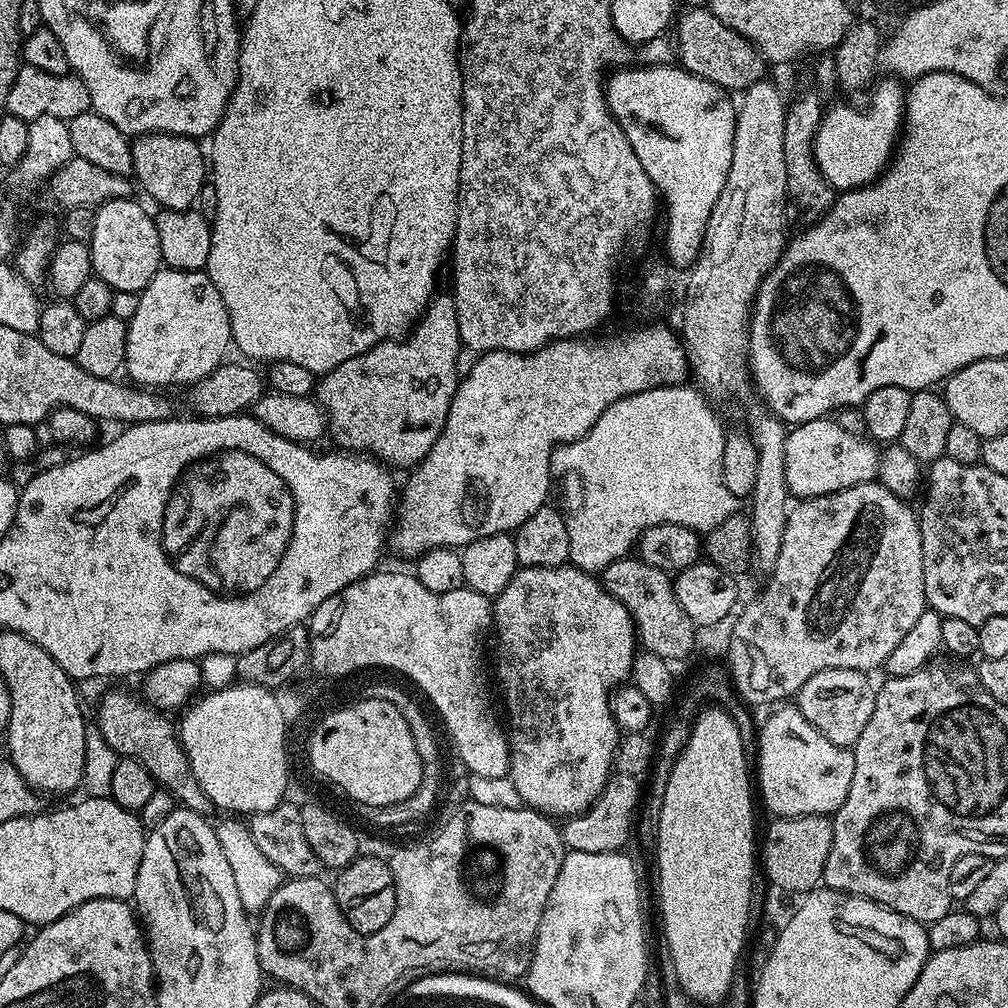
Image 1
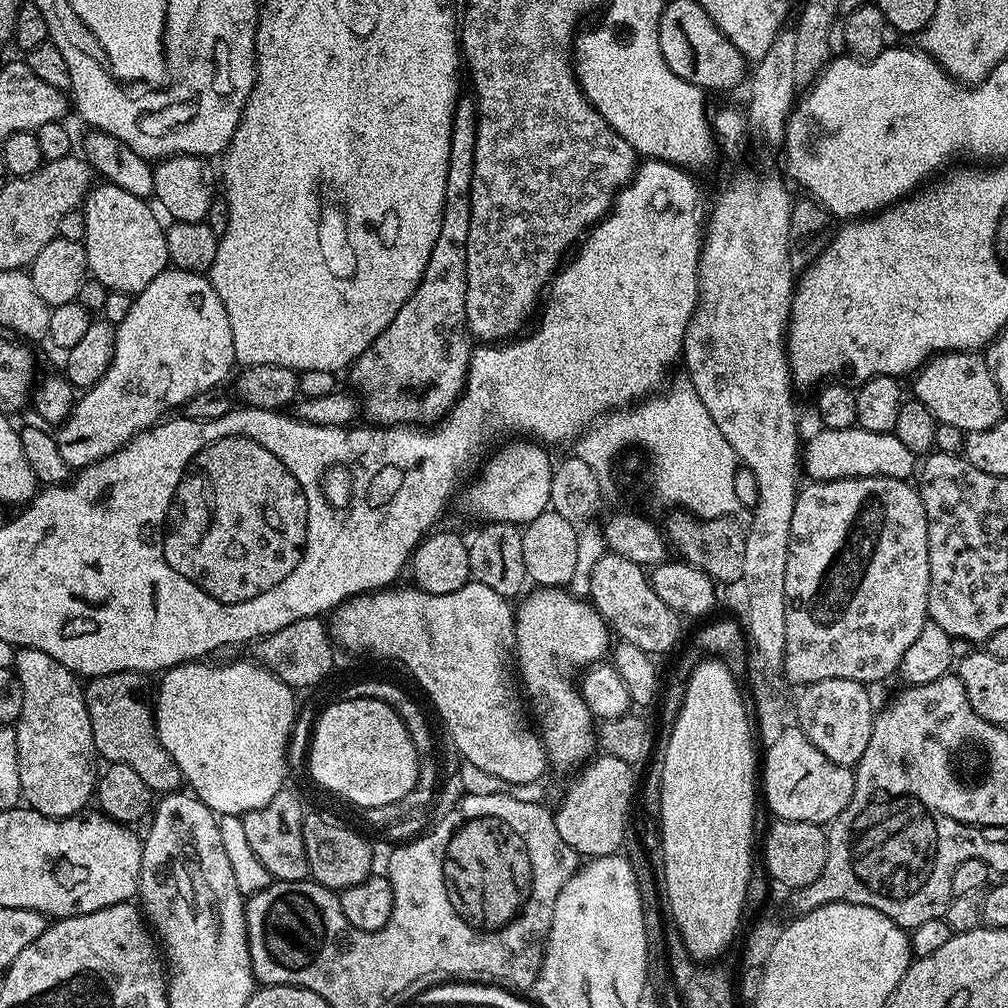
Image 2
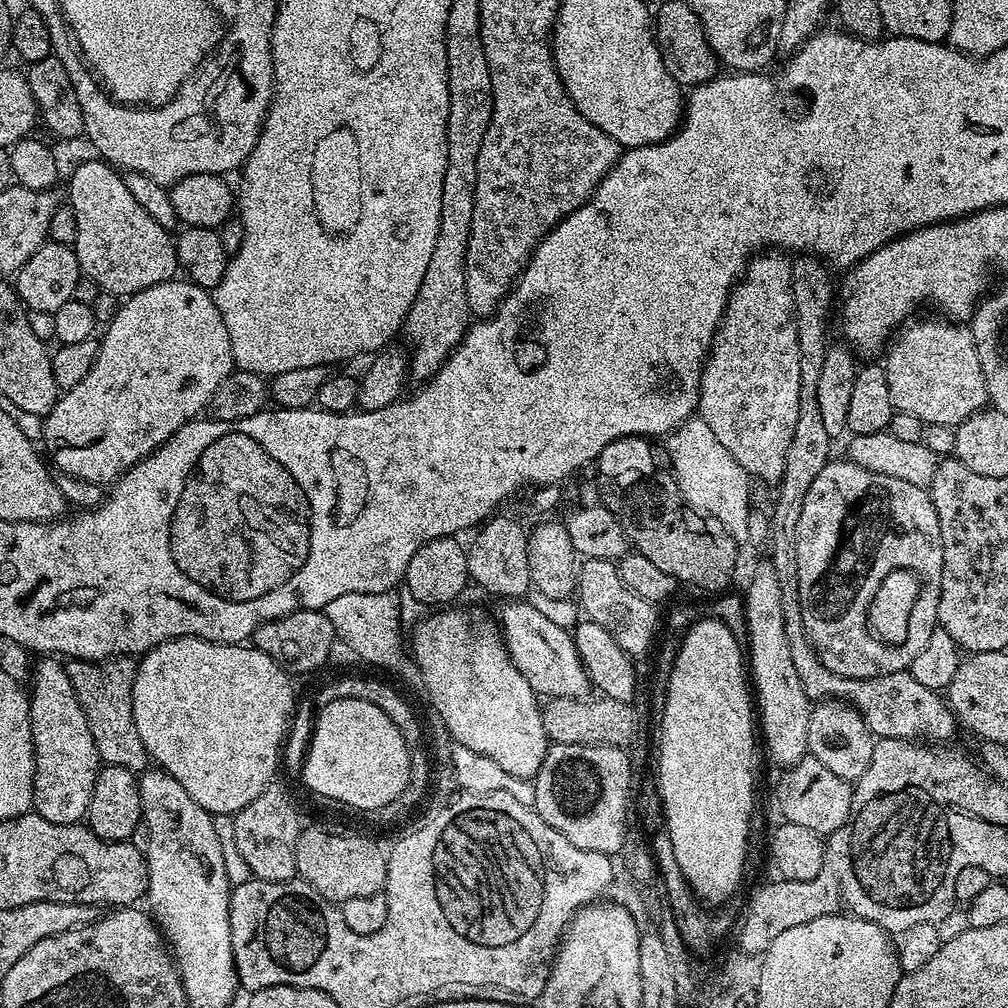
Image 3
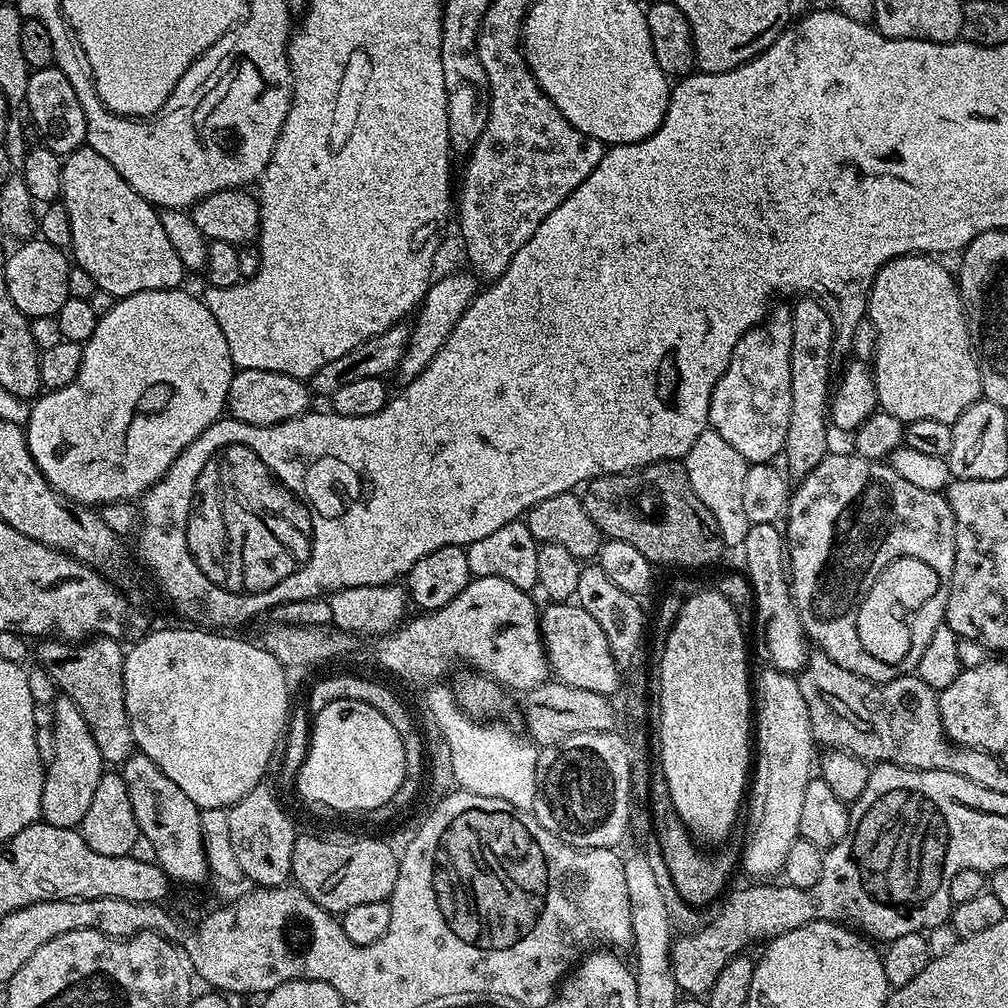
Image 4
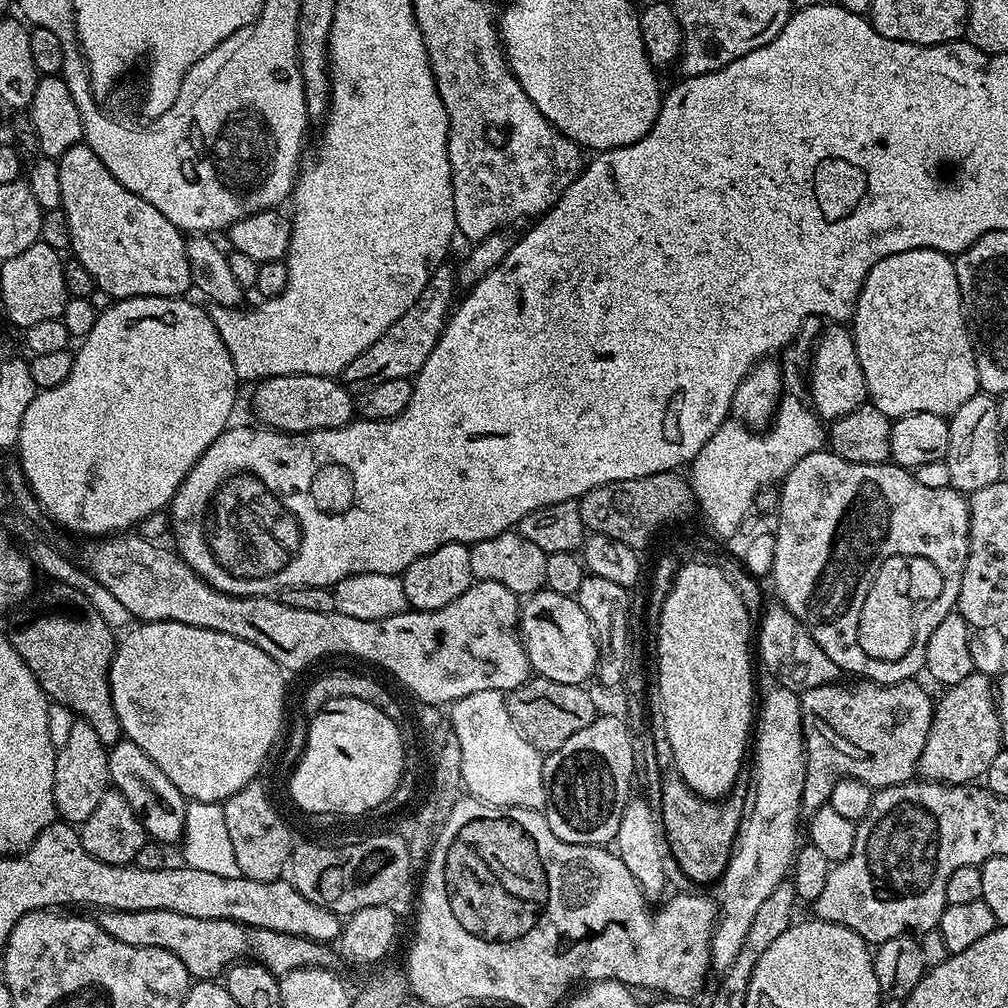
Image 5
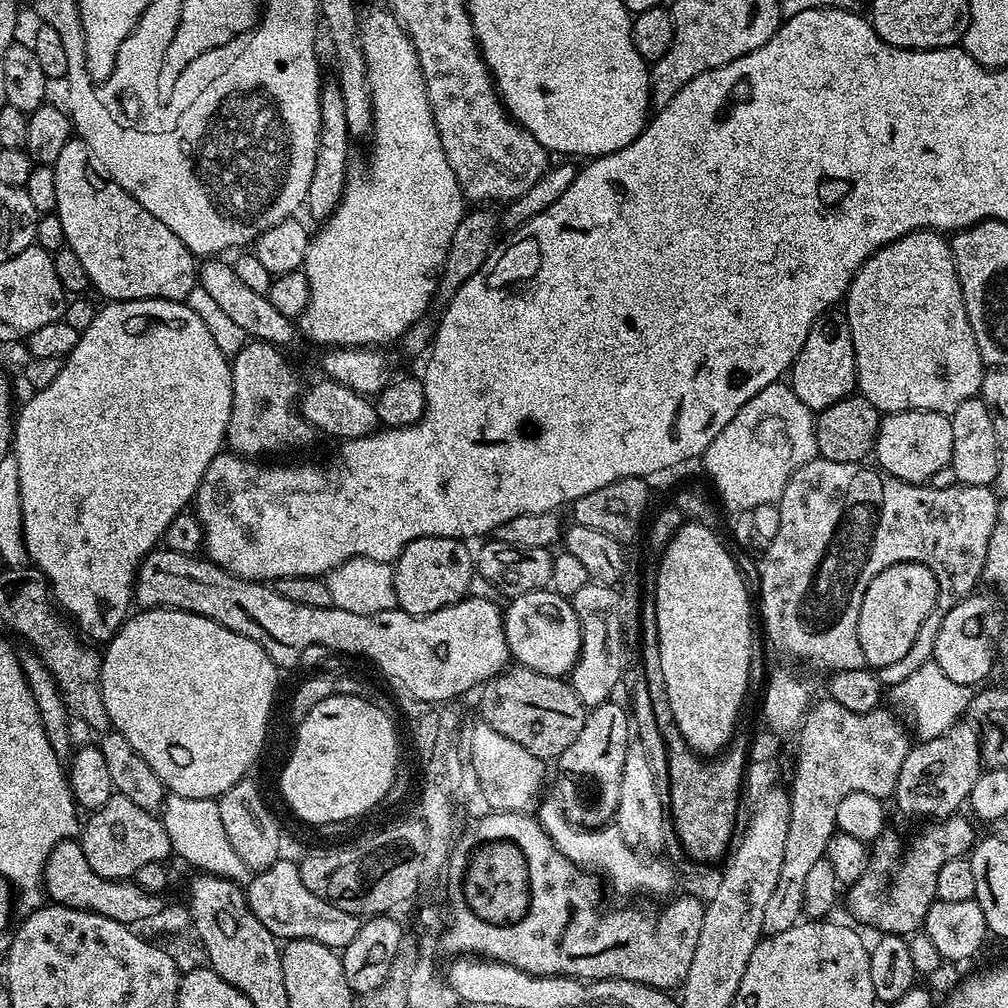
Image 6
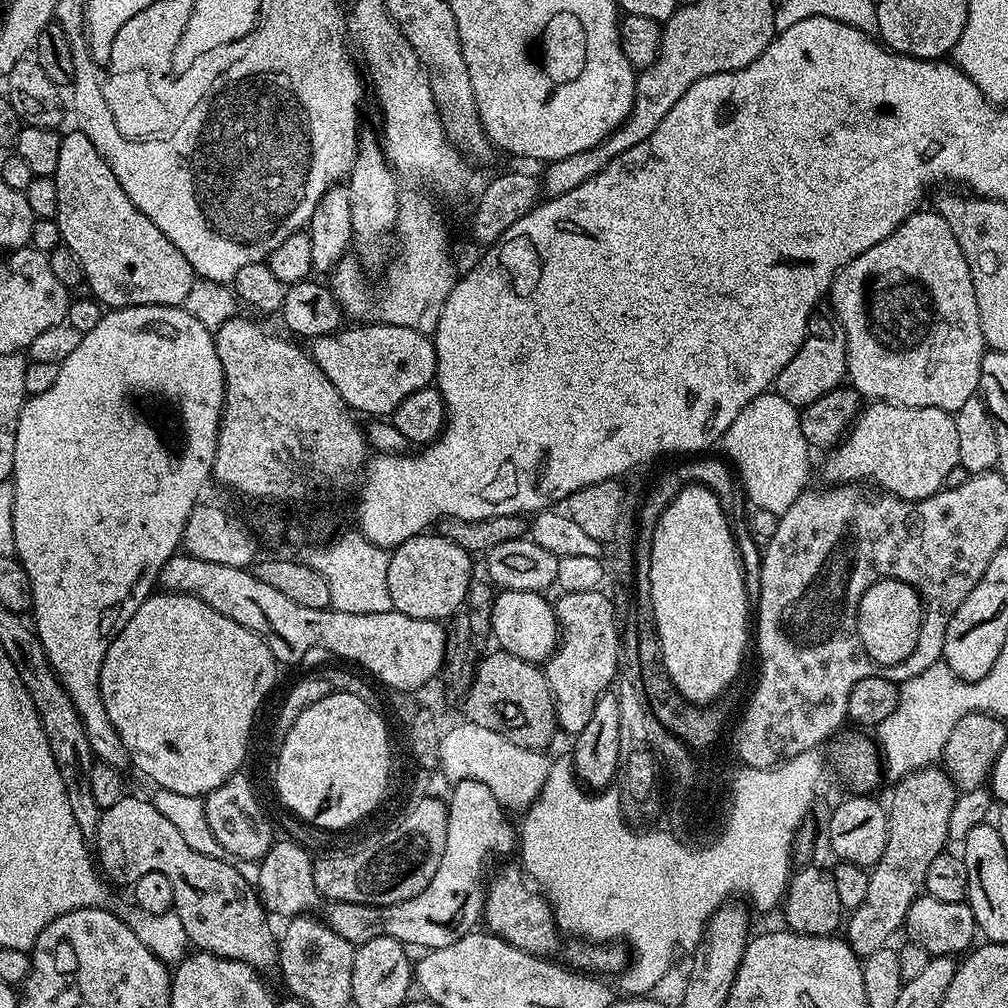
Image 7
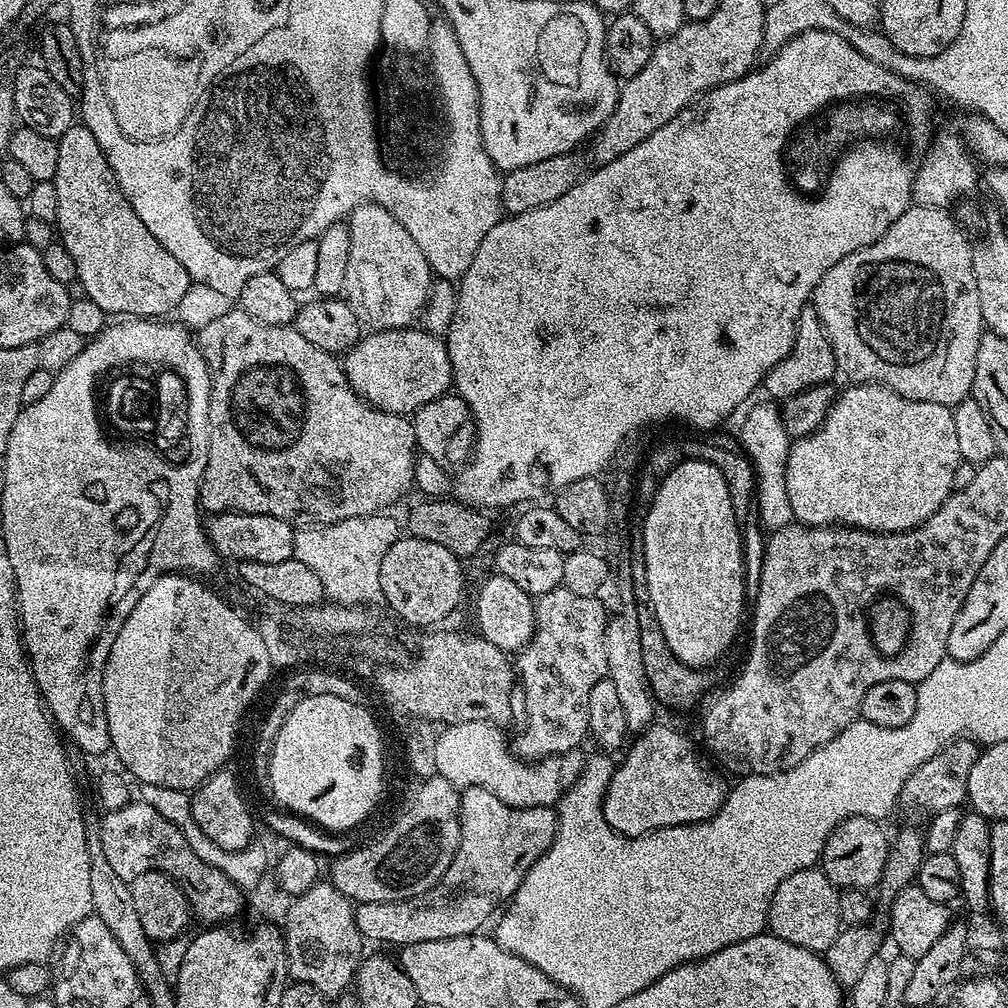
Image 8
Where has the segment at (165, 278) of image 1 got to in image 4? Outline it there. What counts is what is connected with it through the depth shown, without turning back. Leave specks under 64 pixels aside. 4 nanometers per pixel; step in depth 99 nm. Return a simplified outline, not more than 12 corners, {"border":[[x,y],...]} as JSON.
{"border":[[199,295],[117,299],[28,449],[54,490],[143,497],[225,415]]}

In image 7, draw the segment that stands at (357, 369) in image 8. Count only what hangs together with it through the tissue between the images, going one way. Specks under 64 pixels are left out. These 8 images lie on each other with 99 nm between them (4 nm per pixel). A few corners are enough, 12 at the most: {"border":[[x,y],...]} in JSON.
{"border":[[360,322],[310,340],[353,413],[388,418],[436,378],[436,345]]}

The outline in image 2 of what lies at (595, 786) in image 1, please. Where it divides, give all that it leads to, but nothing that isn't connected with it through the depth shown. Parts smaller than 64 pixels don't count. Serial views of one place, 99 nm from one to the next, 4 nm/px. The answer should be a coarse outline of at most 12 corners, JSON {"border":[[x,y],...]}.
{"border":[[536,586],[514,608],[514,660],[551,767],[598,744],[574,683],[609,655],[587,599]]}

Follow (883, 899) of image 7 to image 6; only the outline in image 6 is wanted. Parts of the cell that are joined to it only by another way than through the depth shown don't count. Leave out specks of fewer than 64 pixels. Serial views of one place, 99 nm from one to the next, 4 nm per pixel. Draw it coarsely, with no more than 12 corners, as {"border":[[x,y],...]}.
{"border":[[968,722],[906,754],[894,793],[933,821],[968,803],[982,771]]}

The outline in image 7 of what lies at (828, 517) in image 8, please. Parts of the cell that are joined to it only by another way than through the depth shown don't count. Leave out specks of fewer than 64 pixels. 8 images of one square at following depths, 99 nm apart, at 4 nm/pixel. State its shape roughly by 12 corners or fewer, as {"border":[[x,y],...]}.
{"border":[[872,402],[827,453],[829,485],[899,500],[960,463],[951,412]]}

